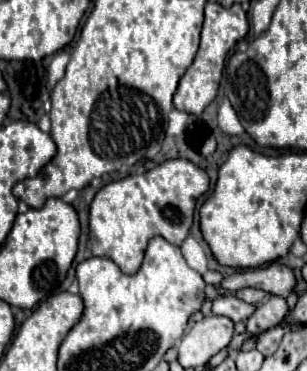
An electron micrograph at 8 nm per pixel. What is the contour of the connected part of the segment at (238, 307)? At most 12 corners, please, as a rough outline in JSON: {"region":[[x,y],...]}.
{"region":[[234,295],[214,299],[212,313],[246,321],[258,305]]}

